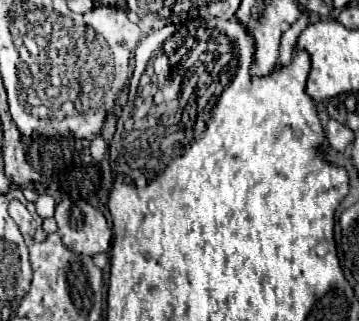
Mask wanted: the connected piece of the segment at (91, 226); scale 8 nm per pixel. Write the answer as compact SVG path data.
M63 200L55 206L57 234L75 254L95 256L111 246L111 230L105 216L85 200Z

